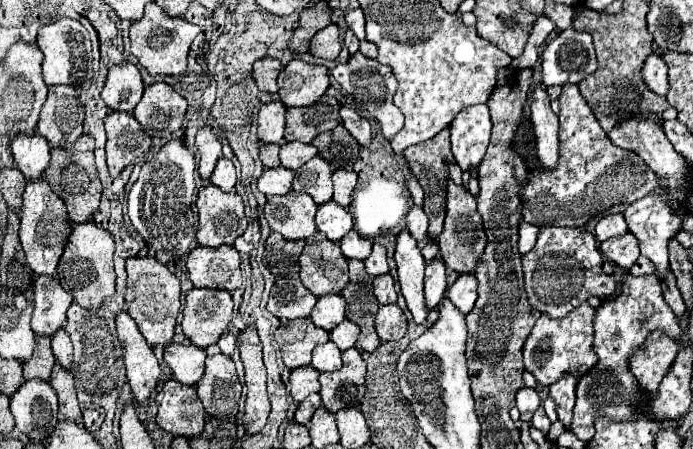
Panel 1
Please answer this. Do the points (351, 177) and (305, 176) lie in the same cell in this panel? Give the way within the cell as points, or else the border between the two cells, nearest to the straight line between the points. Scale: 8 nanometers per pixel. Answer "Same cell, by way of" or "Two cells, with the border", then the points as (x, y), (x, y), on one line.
Two cells, with the border (332, 200), (334, 192), (334, 184), (332, 181), (333, 170)

